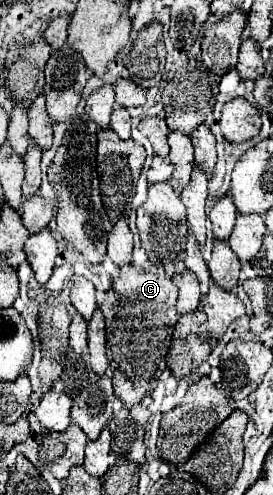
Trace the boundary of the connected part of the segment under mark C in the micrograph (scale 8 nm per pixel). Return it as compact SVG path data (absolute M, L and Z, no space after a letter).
M124 265L106 291L100 309L106 319L108 359L114 371L112 381L116 397L122 399L126 409L148 397L156 389L156 377L166 369L166 353L180 319L176 313L176 297L176 283L158 267L138 269L134 265Z

